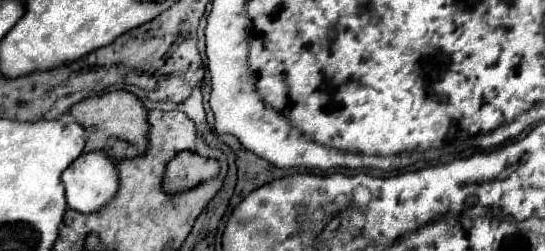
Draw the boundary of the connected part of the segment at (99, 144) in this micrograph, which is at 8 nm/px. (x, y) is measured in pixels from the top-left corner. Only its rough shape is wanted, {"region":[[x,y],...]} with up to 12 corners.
{"region":[[128,91],[76,103],[84,151],[126,159],[146,149],[146,109]]}

